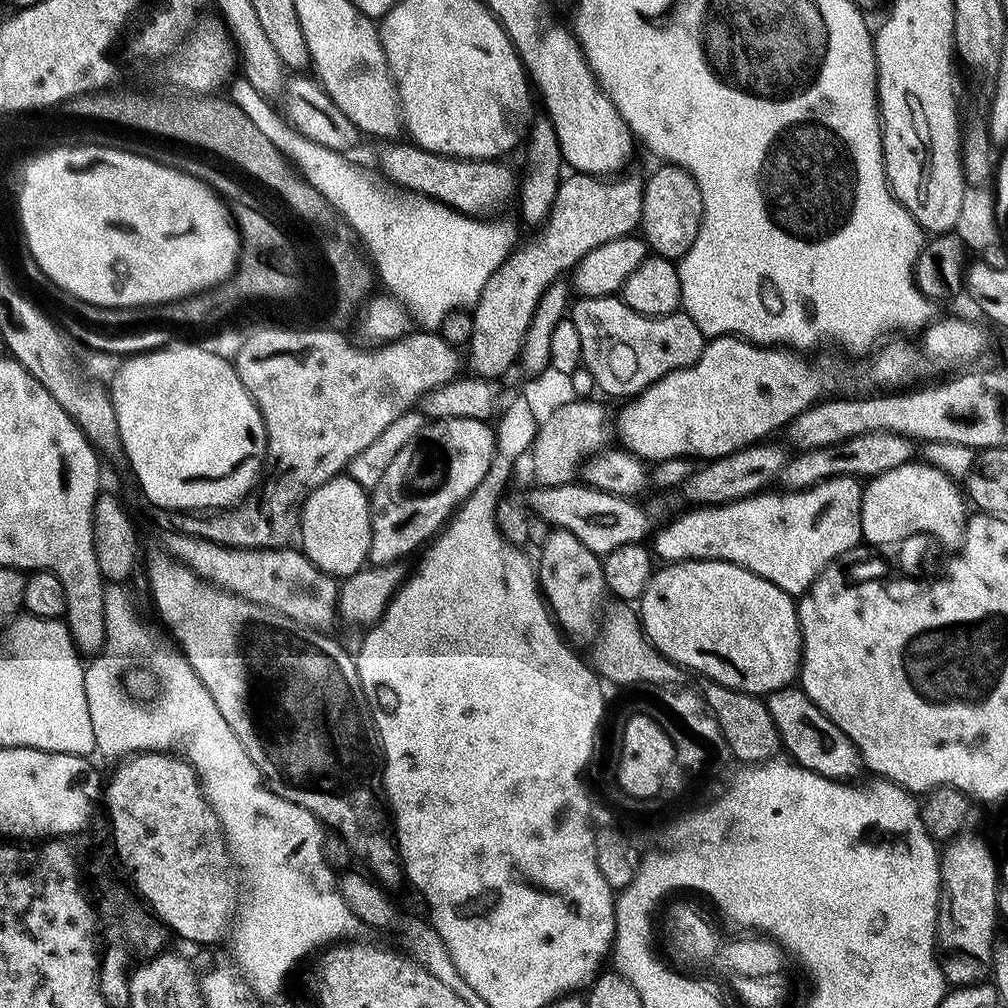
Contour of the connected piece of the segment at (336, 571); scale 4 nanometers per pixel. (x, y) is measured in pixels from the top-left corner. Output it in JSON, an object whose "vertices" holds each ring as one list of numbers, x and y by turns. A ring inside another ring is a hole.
{"vertices":[[336,475,319,486,303,504,298,540,304,555,330,576,345,578,354,575,368,560,372,513,372,500,366,489,351,475]]}

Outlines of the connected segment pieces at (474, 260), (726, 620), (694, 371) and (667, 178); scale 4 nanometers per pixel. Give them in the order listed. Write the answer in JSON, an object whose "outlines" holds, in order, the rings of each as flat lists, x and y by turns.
{"outlines":[[[245,78,233,79,230,85,230,99,238,106,238,110,242,110,242,114,246,114,254,122,254,126,258,126,258,130,262,130,266,138,270,138,270,142,274,142,274,146,278,146,278,150,282,150,282,154,295,164,296,169,306,178,306,182,310,182,310,186,314,186,314,190,318,190,318,194,326,198,329,206,339,215,340,212,344,215,345,222,360,235,359,243,361,245,364,243,373,252,370,260,378,273,379,283,381,285,384,283,388,287,385,289,391,295,407,304,414,313,415,319,419,323,420,320,424,323,421,325,425,329,439,329,442,318,446,318,446,314,471,309,479,300,486,282,517,247,516,228,500,220,504,218,466,216,463,212,449,208,438,200,431,200,429,196,393,190,381,183,379,179,376,181,366,169,351,164,345,153,335,152,326,146,310,142,288,123,278,108,276,110,269,97,259,93]],[[681,560,673,563,671,567,664,566,664,569,657,571,652,580,648,583,648,588,638,601,638,615,644,625,644,632,648,635,654,647,672,661,673,664,680,665,681,669,692,672,701,672,699,675,705,680,713,680,722,686,732,688,735,692,749,692,751,696,761,698,767,697,769,692,776,692,779,688,789,687,797,679,800,671,800,653,802,651,802,641,800,638,800,613,797,601,786,590,774,586,766,578,754,574,737,564,722,562,721,560]],[[735,334,726,336,711,337,705,343,704,352,701,354,700,359,695,364,691,364,688,368,679,368,670,374,666,374,658,382,654,382,649,386,646,391,640,393,639,396,629,399,628,404,620,412,620,417,615,417,614,432,620,440,625,449,631,452,634,456,639,456,645,462,655,462,658,460,669,460,670,458,678,458,679,456,686,456,689,458,699,458,701,461,709,462,719,459,721,456,730,455,732,452,742,451,754,444,759,444,771,432,787,429,788,423,796,419,798,414,802,414,811,407,812,404,818,404,825,398,835,397,848,384,848,379,851,378,852,372,844,364,839,364,836,360,828,360,825,364,819,364,818,361,808,361,807,355,801,354,796,350,789,350,783,346,761,346,753,344,751,340,745,340]],[[662,164,658,167,660,168,650,178,647,177,645,183,641,227,651,251,674,262,684,258,700,232,704,198,696,180,684,168,675,164]]]}

